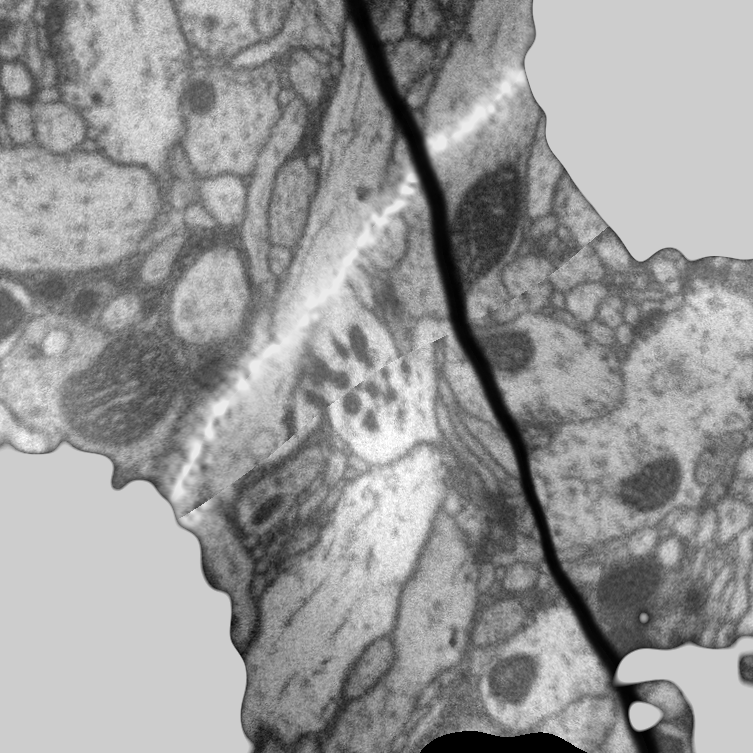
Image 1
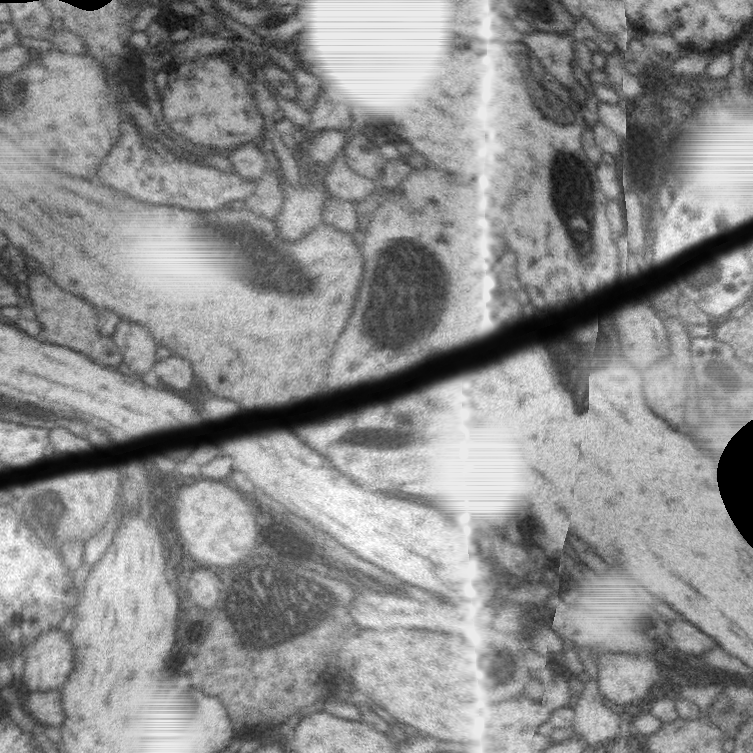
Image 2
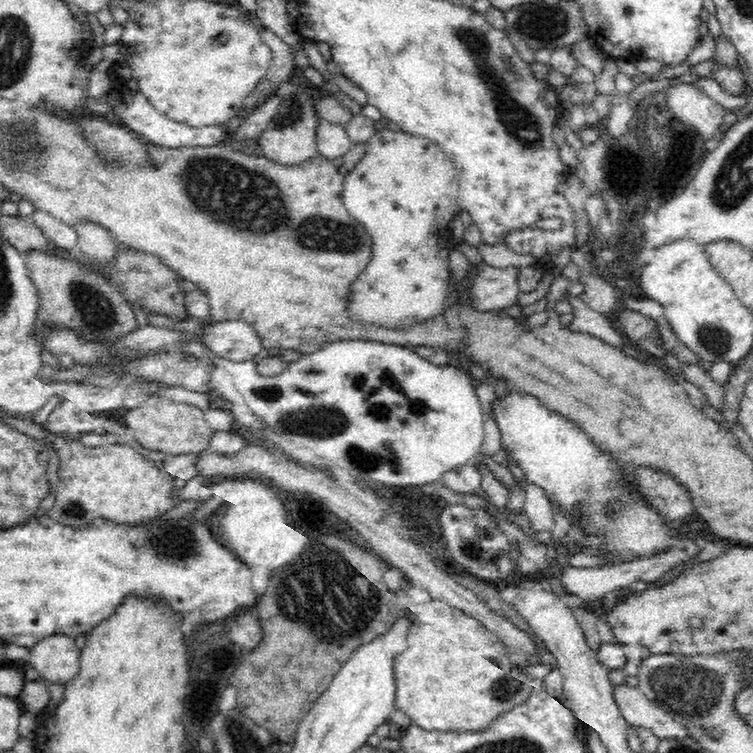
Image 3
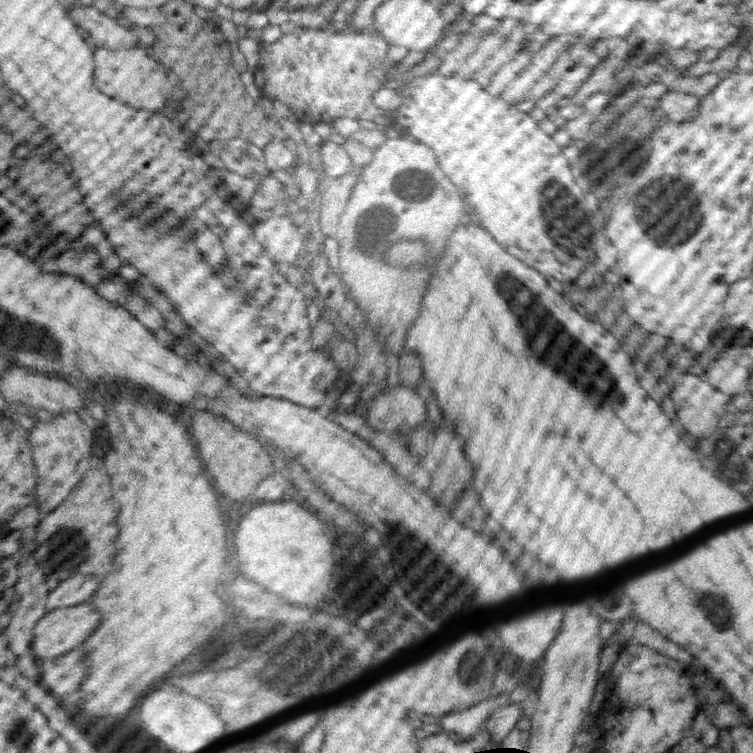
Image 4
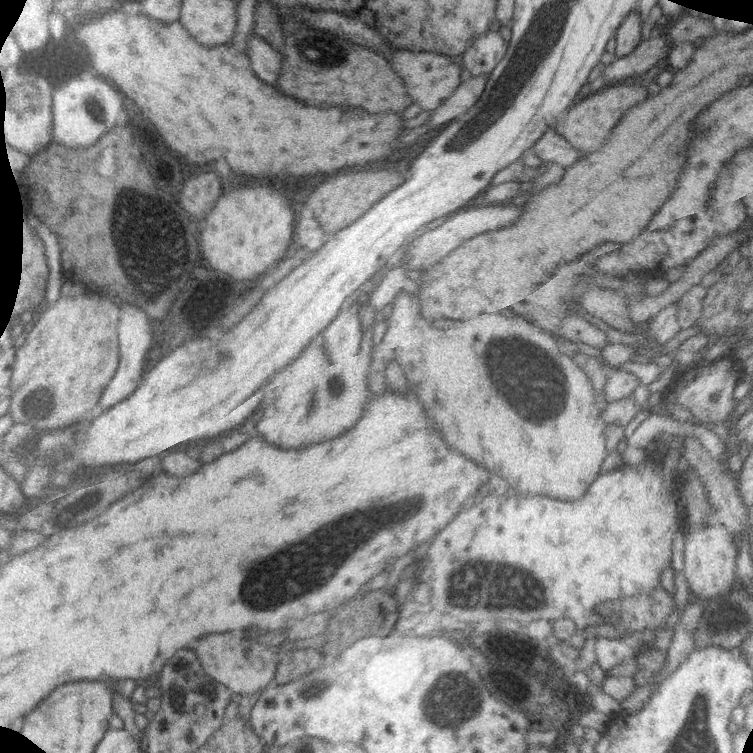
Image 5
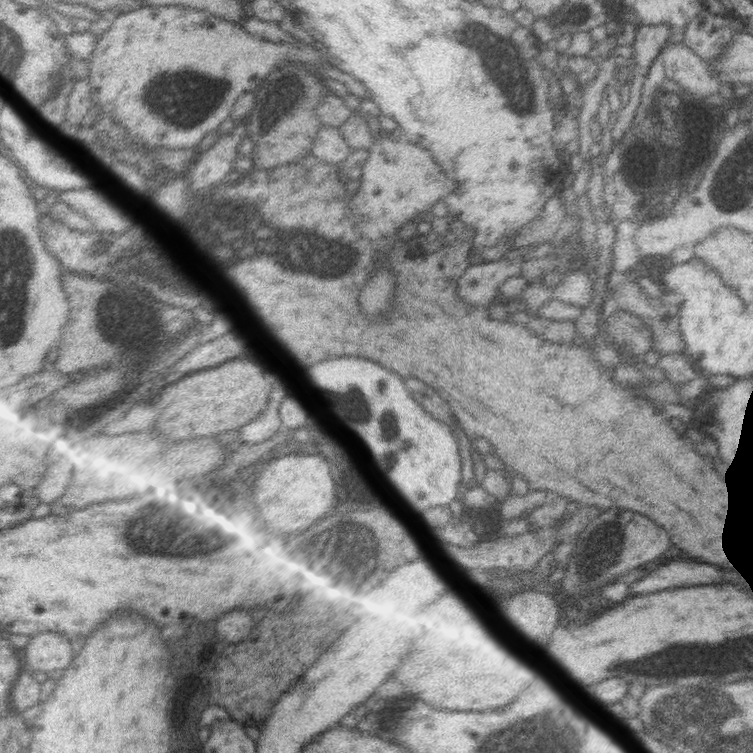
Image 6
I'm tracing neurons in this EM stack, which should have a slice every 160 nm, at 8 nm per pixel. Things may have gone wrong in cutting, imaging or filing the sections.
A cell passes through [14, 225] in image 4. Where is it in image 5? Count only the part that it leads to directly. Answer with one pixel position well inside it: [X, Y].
[647, 54]

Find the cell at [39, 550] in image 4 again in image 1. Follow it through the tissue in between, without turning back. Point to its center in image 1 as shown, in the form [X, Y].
[229, 119]

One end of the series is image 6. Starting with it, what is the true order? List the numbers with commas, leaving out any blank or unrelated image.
6, 3, 1, 2, 5, 4

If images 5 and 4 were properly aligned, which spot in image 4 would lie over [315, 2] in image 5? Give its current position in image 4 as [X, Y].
[19, 560]

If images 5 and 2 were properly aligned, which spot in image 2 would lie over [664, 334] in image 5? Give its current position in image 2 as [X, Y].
[280, 179]

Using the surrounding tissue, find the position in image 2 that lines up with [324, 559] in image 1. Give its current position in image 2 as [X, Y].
[553, 496]

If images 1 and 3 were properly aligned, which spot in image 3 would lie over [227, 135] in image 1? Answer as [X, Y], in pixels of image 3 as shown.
[116, 498]

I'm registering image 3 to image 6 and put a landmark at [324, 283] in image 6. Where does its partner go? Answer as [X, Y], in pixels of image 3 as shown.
[344, 263]

